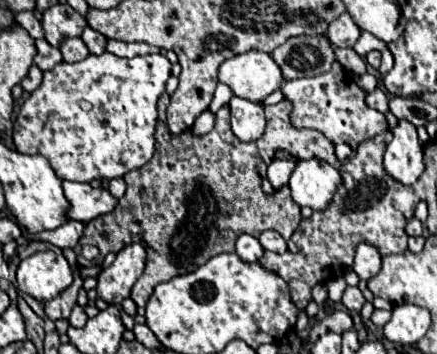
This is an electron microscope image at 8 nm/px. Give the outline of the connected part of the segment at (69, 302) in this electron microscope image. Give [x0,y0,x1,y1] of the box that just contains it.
[45,271,83,321]

